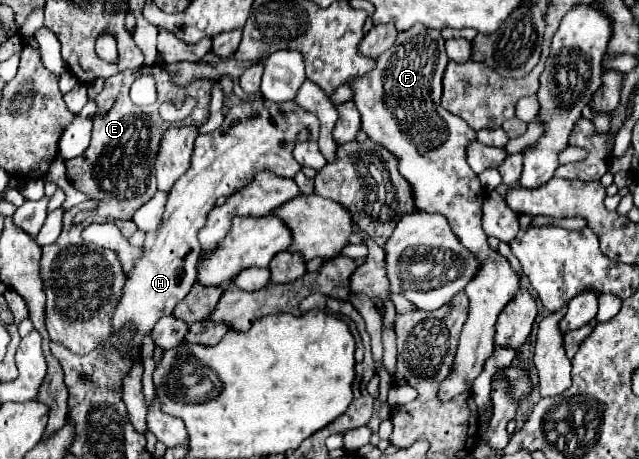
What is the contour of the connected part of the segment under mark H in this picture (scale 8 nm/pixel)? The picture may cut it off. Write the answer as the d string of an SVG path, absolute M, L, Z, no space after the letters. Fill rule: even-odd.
M249 97L249 99L239 101L237 105L233 105L225 113L225 121L219 129L215 129L213 133L207 133L207 135L199 135L195 139L191 167L189 167L187 175L181 175L177 179L177 183L171 187L159 227L145 235L143 255L135 259L133 269L127 273L123 295L121 295L121 299L119 299L115 311L113 311L111 333L109 333L107 339L103 339L99 343L99 347L115 349L119 355L133 361L133 355L141 351L143 339L151 333L155 323L163 315L171 315L175 305L183 297L187 297L187 293L195 285L195 267L197 267L197 259L199 259L199 253L201 253L197 233L205 225L207 213L211 211L211 207L215 207L215 201L223 195L235 193L235 189L239 189L239 187L243 187L245 183L251 181L251 175L255 175L257 171L263 171L263 169L273 171L279 177L293 177L297 171L301 171L301 165L293 159L293 147L301 141L317 141L317 139L319 139L319 119L317 119L315 113L305 111L295 101L275 103L275 101L269 101L265 97ZM127 329L131 331L131 337L119 339L119 335Z

